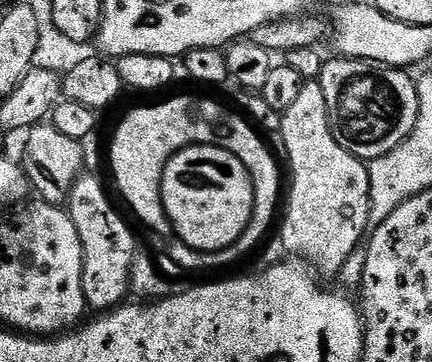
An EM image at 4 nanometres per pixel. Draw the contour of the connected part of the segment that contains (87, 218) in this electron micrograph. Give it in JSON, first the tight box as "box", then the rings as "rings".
{"box":[65,173,137,312],"rings":[[[84,173],[75,182],[71,196],[65,203],[77,228],[77,236],[83,249],[83,291],[88,307],[95,312],[106,312],[124,305],[131,288],[131,269],[135,263],[137,247],[135,234],[127,222],[115,211],[107,190],[99,178]]]}

